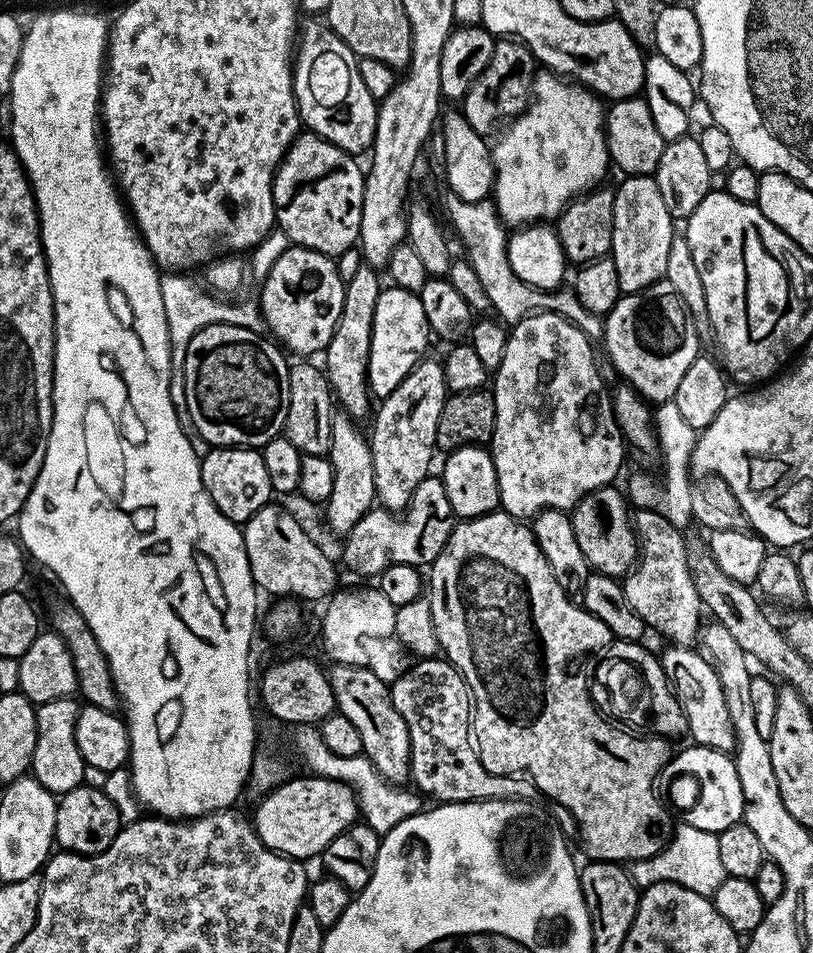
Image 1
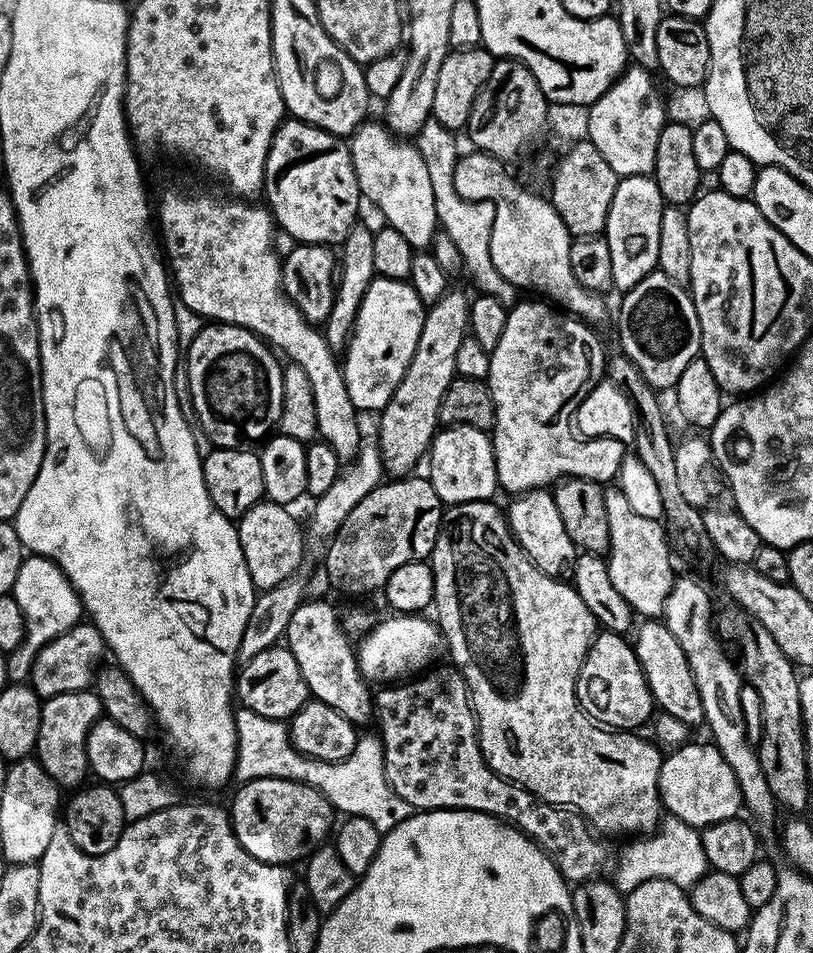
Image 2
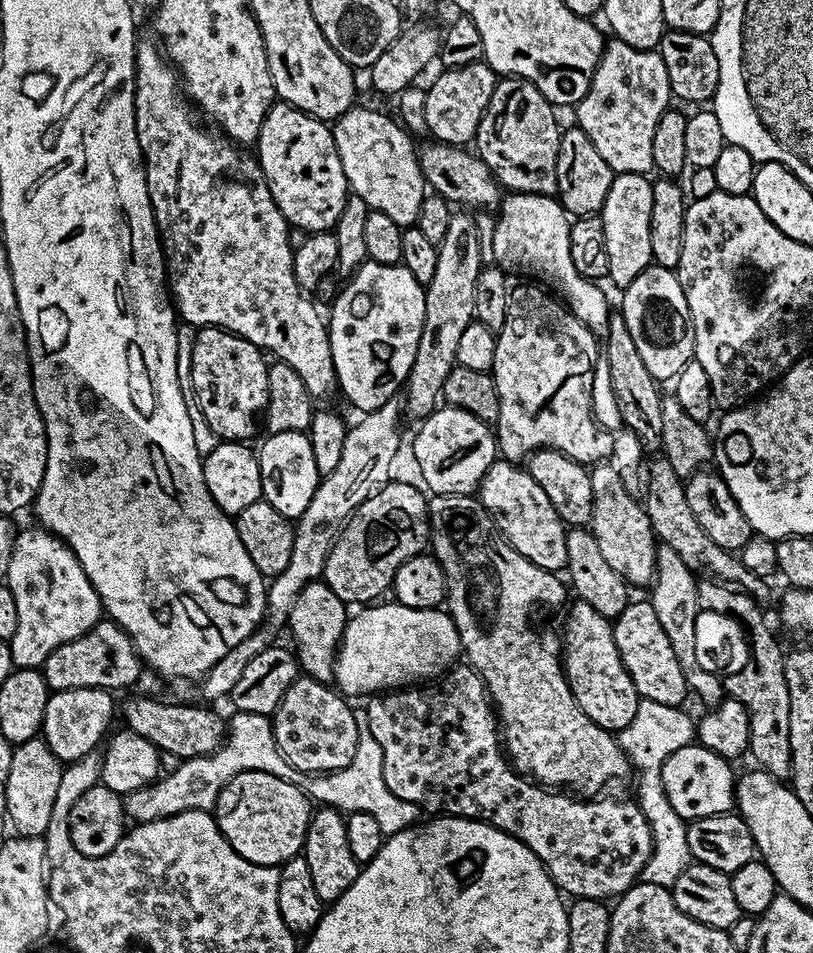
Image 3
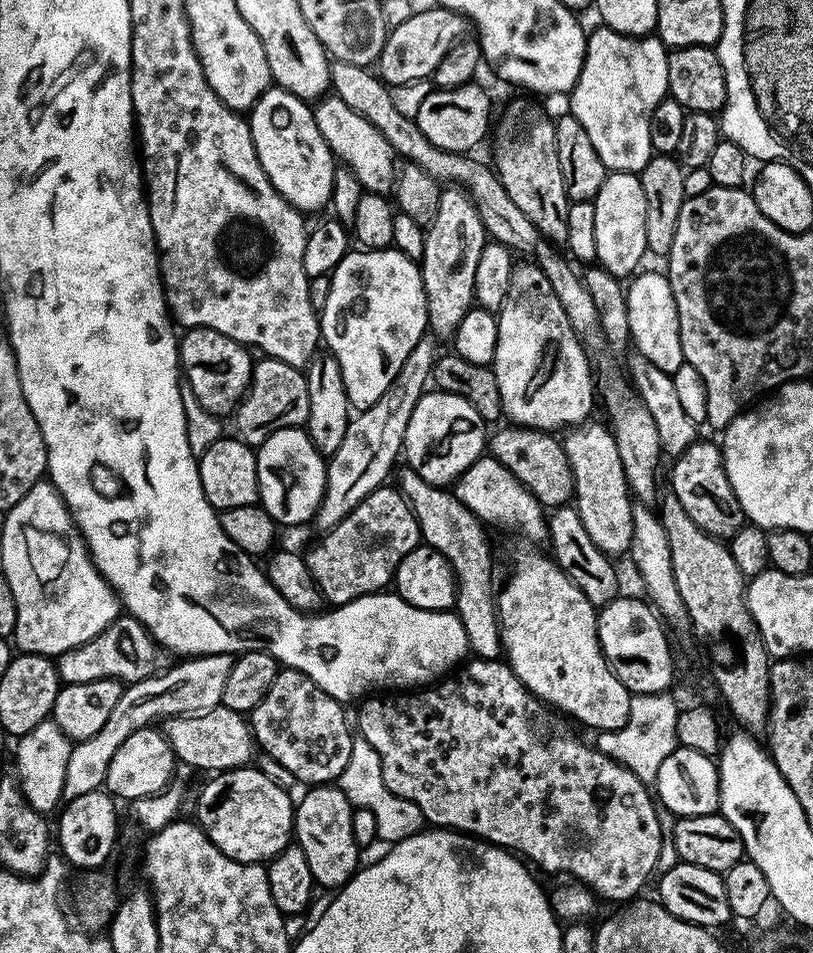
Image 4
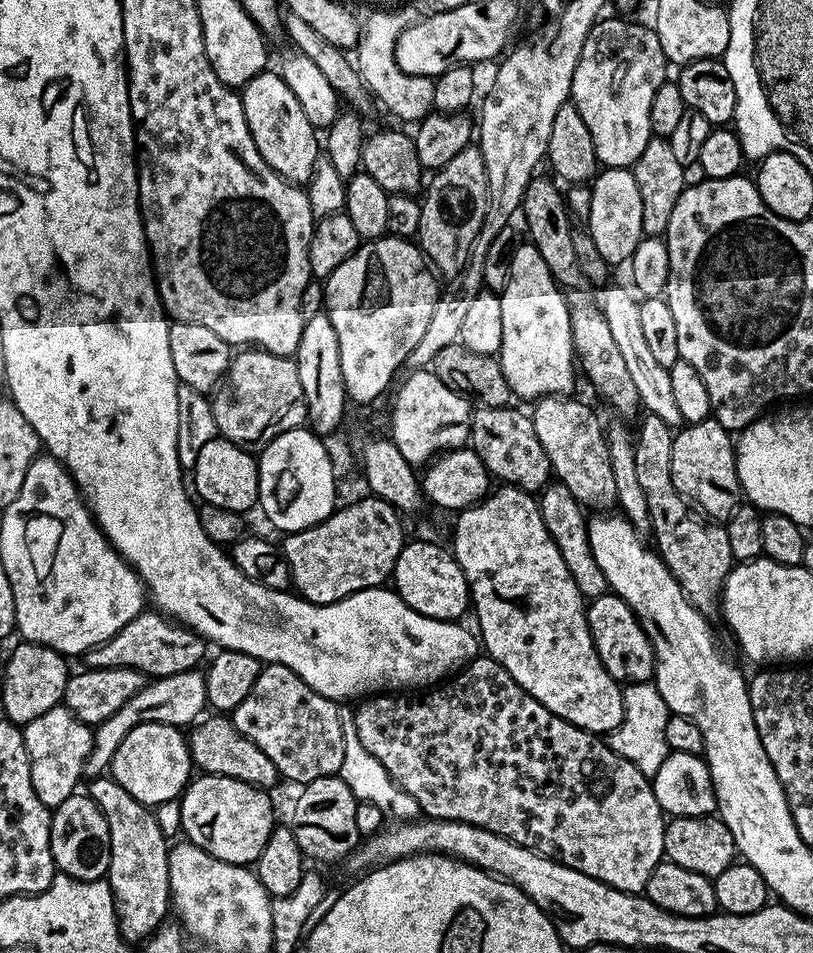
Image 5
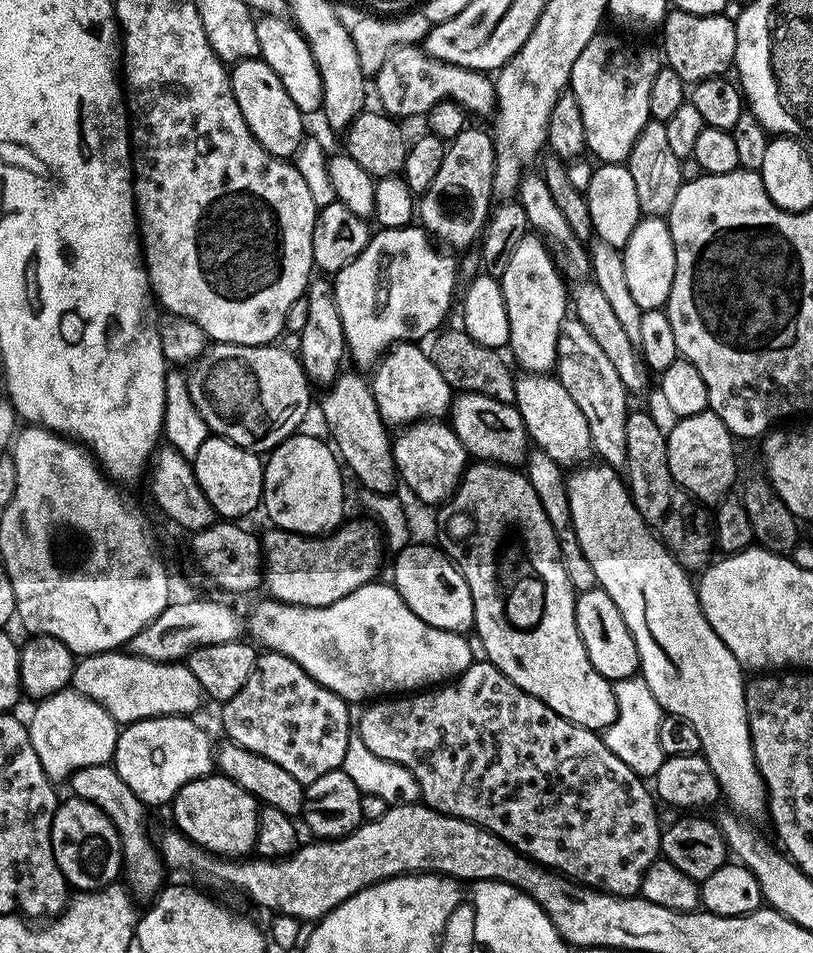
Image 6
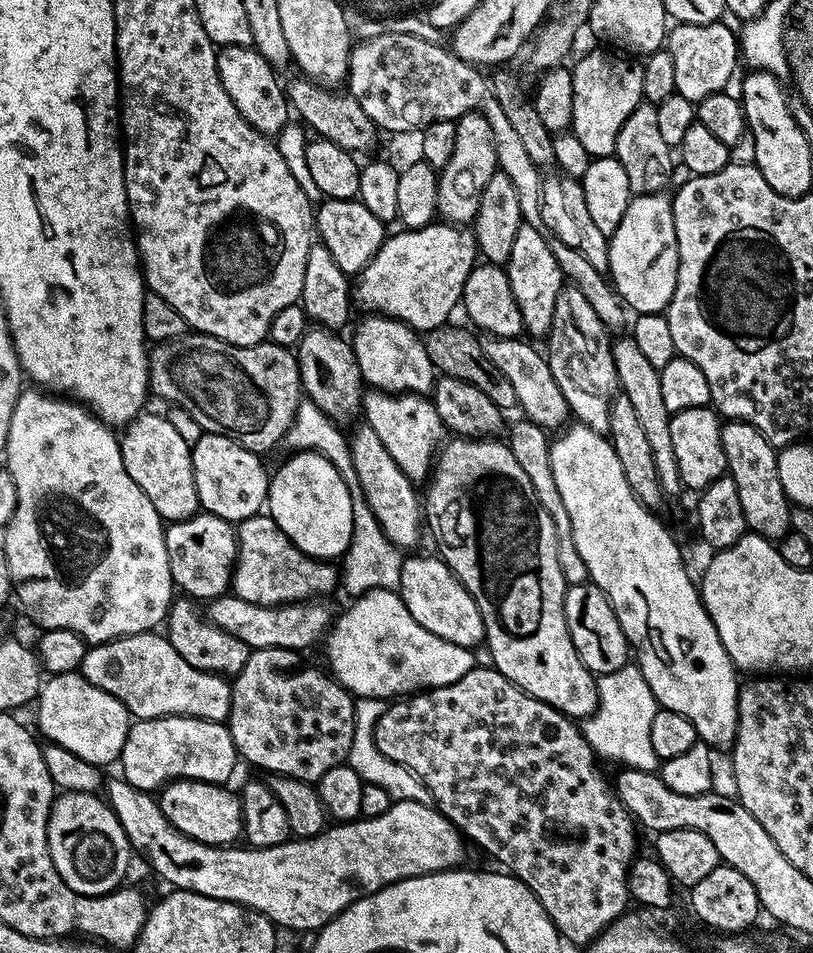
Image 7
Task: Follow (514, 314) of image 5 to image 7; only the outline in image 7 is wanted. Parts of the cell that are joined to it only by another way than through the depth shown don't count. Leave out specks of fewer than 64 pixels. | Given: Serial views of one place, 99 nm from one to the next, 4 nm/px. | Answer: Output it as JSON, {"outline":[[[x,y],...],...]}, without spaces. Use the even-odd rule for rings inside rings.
{"outline":[[[521,224],[518,238],[514,238],[514,250],[510,250],[506,271],[510,290],[514,292],[514,302],[518,302],[518,310],[522,314],[524,332],[529,337],[547,337],[554,318],[554,302],[558,302],[562,287],[560,267],[548,245],[548,236],[539,228]]]}

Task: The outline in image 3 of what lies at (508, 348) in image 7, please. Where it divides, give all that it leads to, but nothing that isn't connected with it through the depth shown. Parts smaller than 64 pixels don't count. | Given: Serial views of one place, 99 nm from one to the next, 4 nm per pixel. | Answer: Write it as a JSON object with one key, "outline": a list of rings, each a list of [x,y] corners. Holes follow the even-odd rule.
{"outline":[[[601,462],[591,469],[592,523],[590,530],[598,547],[606,557],[606,563],[623,576],[629,585],[651,585],[656,574],[656,550],[658,539],[651,528],[650,518],[643,503],[630,491],[618,476],[611,462]]]}

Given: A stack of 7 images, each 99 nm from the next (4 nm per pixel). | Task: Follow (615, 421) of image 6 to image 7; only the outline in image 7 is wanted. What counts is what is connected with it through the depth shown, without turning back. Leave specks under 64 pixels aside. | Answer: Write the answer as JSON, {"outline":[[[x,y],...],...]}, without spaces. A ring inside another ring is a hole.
{"outline":[[[565,283],[561,287],[546,343],[550,374],[554,374],[554,382],[558,382],[566,398],[569,413],[590,430],[607,433],[612,401],[618,395],[610,332],[578,286]]]}

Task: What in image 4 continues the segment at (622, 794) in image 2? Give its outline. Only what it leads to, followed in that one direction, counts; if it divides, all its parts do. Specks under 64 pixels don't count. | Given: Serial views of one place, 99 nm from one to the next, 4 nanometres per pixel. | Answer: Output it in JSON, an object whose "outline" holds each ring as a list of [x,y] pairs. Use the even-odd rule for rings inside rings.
{"outline":[[[407,466],[401,467],[399,472],[400,493],[412,507],[423,543],[441,552],[450,562],[452,573],[456,576],[454,611],[466,630],[469,649],[477,657],[485,660],[497,659],[502,649],[494,587],[492,588],[492,548],[488,545],[489,529],[447,487],[418,478],[416,471]]]}

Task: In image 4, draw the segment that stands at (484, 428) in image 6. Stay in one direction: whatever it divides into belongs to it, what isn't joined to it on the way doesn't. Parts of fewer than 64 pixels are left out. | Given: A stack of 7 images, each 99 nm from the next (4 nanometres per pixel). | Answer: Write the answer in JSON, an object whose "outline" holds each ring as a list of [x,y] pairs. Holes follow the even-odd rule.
{"outline":[[[507,427],[491,433],[490,455],[502,462],[502,466],[506,466],[506,470],[510,470],[510,474],[514,474],[514,478],[518,478],[518,482],[522,482],[522,486],[526,486],[545,509],[571,505],[576,494],[574,474],[563,443],[555,440],[557,437],[553,433],[540,432],[537,428]]]}

